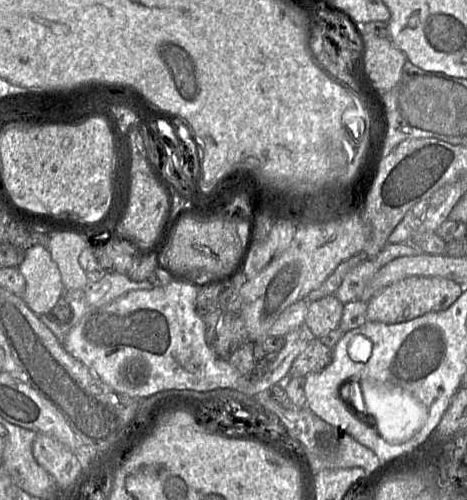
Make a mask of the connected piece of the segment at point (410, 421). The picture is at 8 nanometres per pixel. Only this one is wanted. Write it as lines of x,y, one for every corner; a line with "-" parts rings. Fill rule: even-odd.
360,379
359,389
364,400
365,408
371,417
374,418
380,436
389,444
405,444
428,422
428,416
425,422
424,408
407,391
397,387
386,386
373,379

